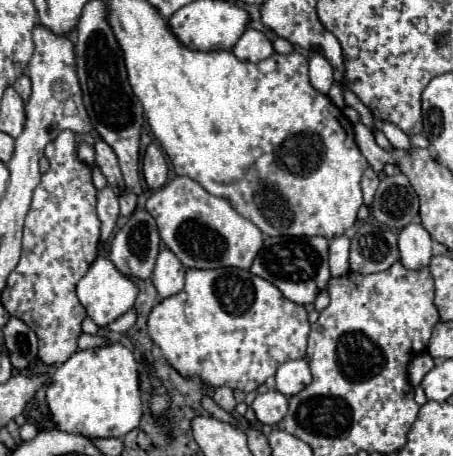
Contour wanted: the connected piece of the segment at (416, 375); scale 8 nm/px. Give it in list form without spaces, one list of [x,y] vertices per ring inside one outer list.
[[[420,353],[420,355],[416,355],[416,359],[412,359],[410,369],[408,369],[410,383],[412,383],[414,387],[418,387],[420,381],[422,381],[422,377],[424,377],[432,367],[434,367],[434,359],[432,359],[428,353]]]

